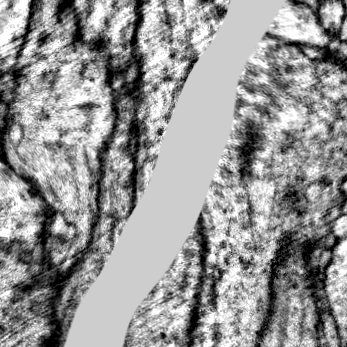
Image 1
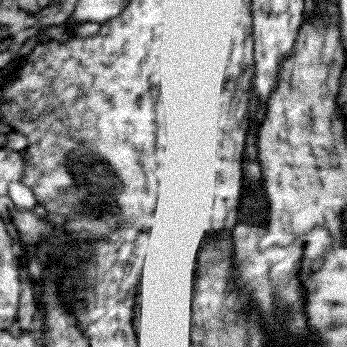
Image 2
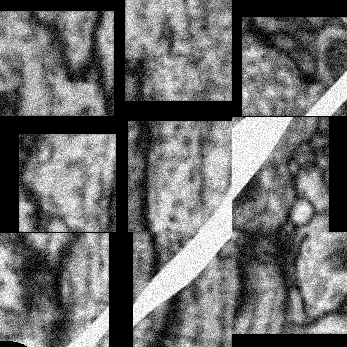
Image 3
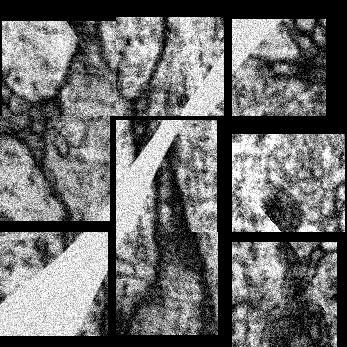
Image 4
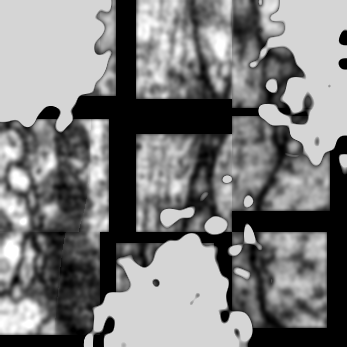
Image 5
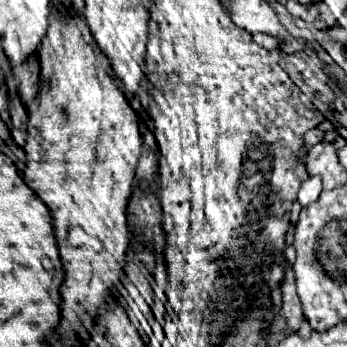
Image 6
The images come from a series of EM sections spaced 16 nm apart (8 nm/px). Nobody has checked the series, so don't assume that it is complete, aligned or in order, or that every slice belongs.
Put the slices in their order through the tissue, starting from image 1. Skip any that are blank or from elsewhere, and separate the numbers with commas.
1, 3, 4, 2, 6, 5

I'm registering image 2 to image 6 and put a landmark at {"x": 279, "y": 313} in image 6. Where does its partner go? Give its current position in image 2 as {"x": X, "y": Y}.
{"x": 37, "y": 311}

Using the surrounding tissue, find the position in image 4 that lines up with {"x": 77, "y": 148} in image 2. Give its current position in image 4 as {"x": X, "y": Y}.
{"x": 288, "y": 193}

